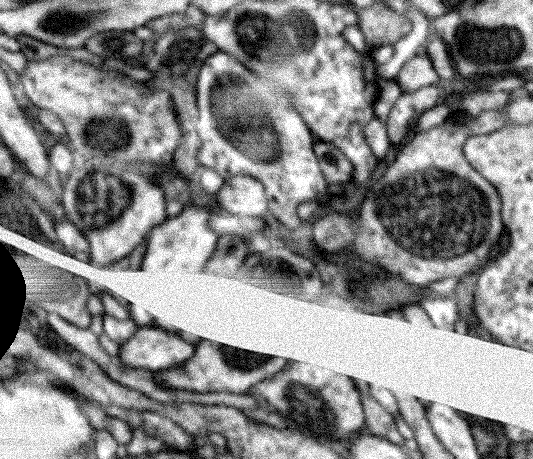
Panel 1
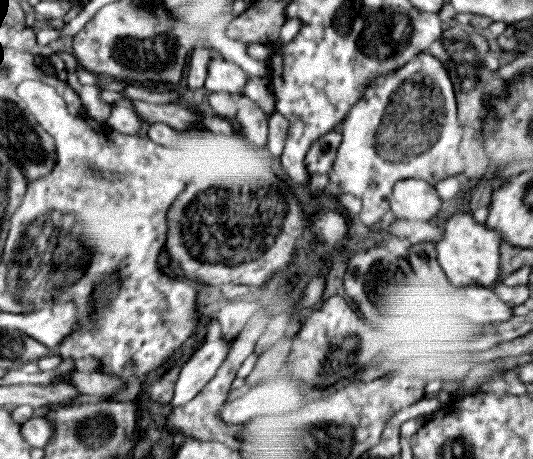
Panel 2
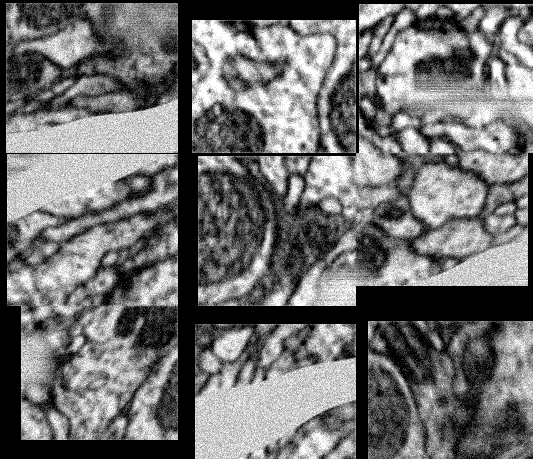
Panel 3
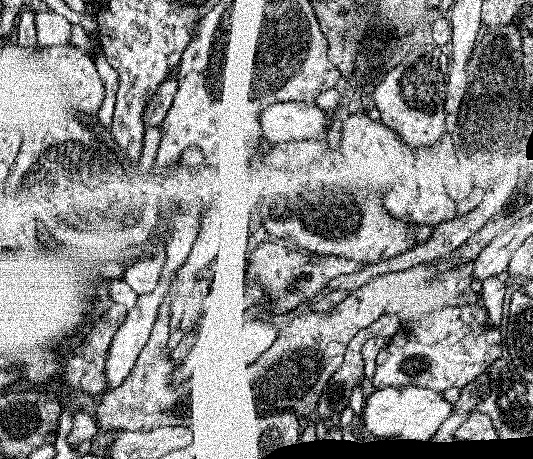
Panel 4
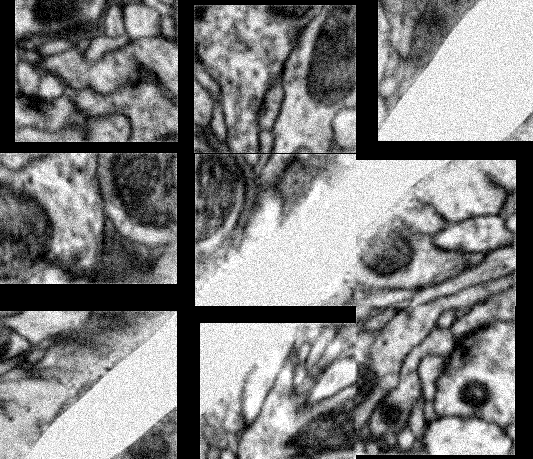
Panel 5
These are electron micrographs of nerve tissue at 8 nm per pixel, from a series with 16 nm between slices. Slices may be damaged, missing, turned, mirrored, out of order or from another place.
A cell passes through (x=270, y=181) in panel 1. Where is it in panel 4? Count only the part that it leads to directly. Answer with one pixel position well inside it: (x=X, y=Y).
(x=267, y=54)

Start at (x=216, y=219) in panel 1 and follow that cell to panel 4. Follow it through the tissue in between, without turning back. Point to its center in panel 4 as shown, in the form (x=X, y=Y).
(x=295, y=154)

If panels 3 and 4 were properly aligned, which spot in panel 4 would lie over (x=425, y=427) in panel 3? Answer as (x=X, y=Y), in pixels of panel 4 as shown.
(x=327, y=39)

